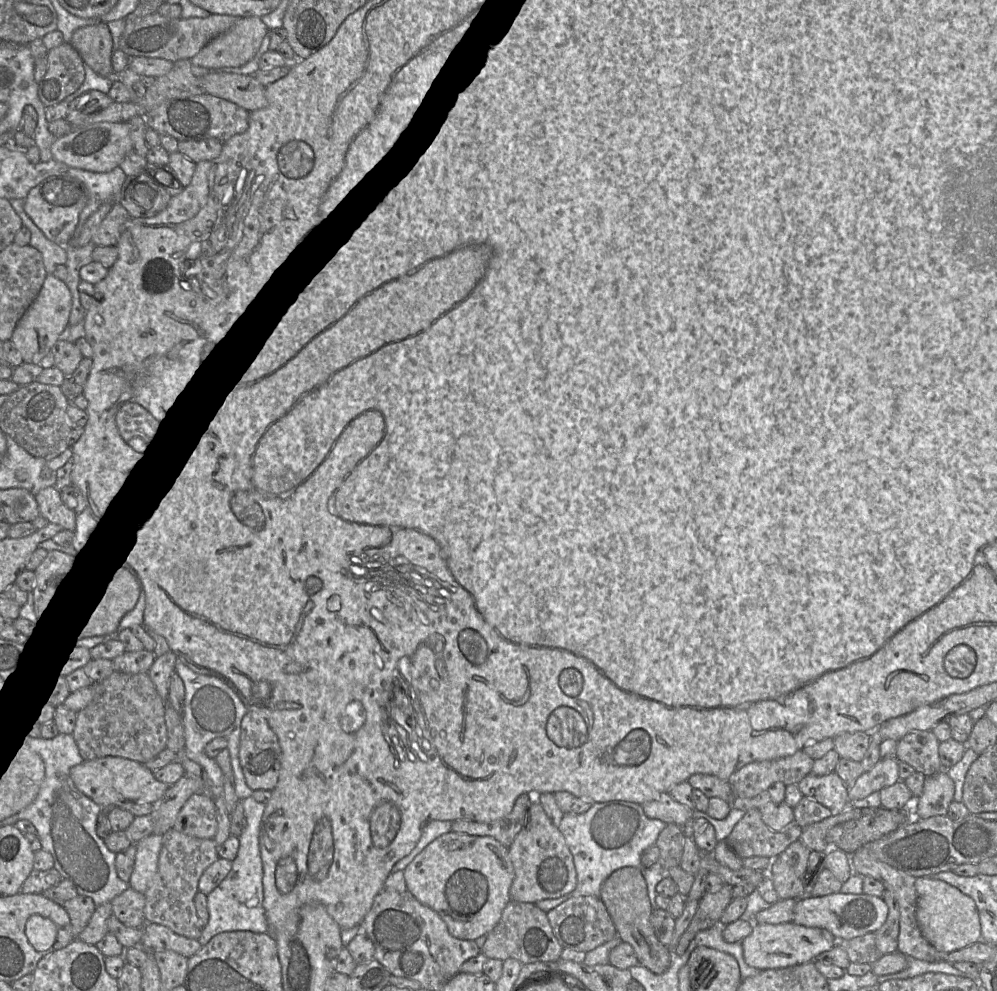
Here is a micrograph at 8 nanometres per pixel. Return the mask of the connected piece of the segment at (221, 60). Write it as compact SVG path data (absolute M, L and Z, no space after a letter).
M261 17L240 18L229 30L204 46L191 58L191 63L205 68L241 67L254 58L268 32Z

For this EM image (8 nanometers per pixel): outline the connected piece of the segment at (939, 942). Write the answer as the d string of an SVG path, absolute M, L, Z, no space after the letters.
M918 877L915 880L915 888L918 895L916 919L923 937L938 951L950 953L981 940L981 925L979 913L974 900L962 893L956 887L928 877Z

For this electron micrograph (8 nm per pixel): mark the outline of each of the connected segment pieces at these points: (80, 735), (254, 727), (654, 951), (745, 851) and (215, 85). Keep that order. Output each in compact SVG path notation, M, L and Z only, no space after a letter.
M114 671L101 682L93 683L92 687L93 700L77 713L72 734L84 761L122 757L145 764L167 748L167 703L157 693L148 673Z
M247 711L241 721L239 760L247 785L252 791L272 791L278 782L282 751L278 738L261 714Z
M632 866L615 870L601 885L599 898L607 908L617 935L633 947L638 963L655 974L663 973L670 964L671 951L657 939L654 933L650 920L653 909L642 871Z
M751 809L735 825L726 842L742 859L761 856L773 860L800 839L802 829L794 823L782 831L772 830L764 823L759 809Z
M219 72L199 79L206 94L235 103L248 112L267 106L266 87L254 75Z

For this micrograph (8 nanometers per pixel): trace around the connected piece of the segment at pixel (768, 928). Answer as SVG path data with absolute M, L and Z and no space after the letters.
M792 922L782 924L754 924L753 931L741 941L747 965L758 970L781 969L808 962L838 945L838 940L826 929L806 927Z

